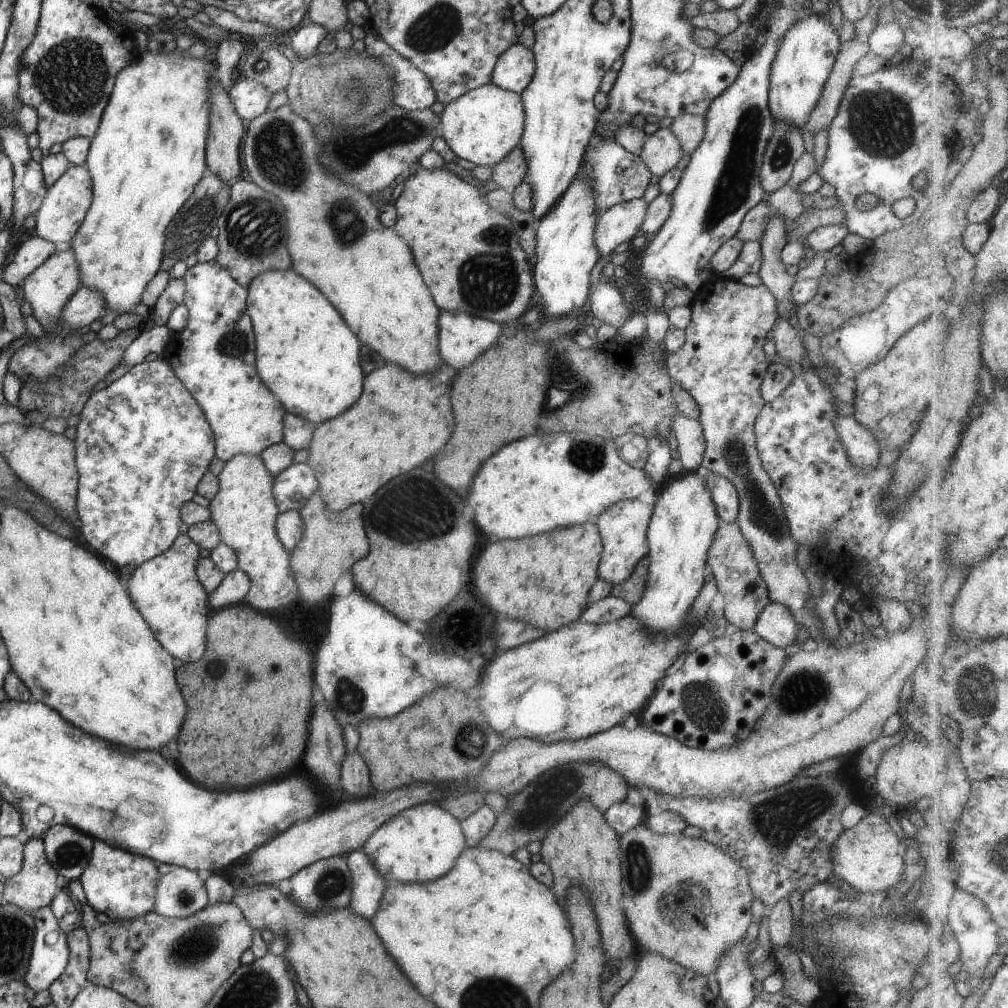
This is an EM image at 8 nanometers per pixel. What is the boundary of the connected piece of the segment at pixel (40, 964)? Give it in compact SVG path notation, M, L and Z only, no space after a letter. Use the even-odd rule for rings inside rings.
M49 906L33 910L35 931L29 970L23 978L35 992L46 990L66 968L69 961L67 933L58 924Z

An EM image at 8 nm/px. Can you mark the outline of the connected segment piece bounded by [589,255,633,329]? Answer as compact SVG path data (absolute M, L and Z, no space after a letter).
M601 255L596 263L596 268L592 269L590 280L593 287L590 294L590 319L597 324L610 324L619 329L626 324L626 321L633 316L626 302L622 297L622 293L618 291L616 286L608 284L602 275L602 268L606 264L606 256Z

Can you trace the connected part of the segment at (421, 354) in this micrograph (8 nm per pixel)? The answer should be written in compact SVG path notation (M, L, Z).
M285 103L284 105L271 111L264 111L261 115L253 118L246 127L246 139L242 144L242 154L244 154L244 166L250 174L250 178L266 192L272 192L276 194L284 208L286 208L286 218L288 218L288 238L287 247L292 257L292 268L296 271L296 274L302 275L308 282L311 282L328 300L334 305L334 308L342 315L342 318L346 320L346 324L350 326L352 332L358 336L361 340L361 344L369 346L371 349L376 350L386 362L394 362L394 364L400 364L402 368L414 372L414 374L428 374L432 370L436 370L440 364L442 364L442 358L438 354L438 333L439 333L439 316L438 306L434 306L434 300L430 296L430 290L428 286L424 284L422 280L422 273L418 270L418 266L414 264L414 258L410 254L410 246L406 246L406 242L402 242L402 238L392 230L392 228L386 228L380 222L379 210L382 204L384 204L380 198L380 201L374 201L363 193L357 186L348 184L348 182L340 181L335 174L327 171L319 162L319 150L321 144L315 137L313 131L313 125L311 125L305 118L297 115L292 107Z

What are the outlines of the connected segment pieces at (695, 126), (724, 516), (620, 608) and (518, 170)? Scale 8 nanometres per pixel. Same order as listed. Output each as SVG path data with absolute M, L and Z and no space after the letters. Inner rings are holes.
M681 114L673 120L670 128L678 137L683 154L691 155L704 138L705 115Z
M698 467L695 473L705 480L720 520L727 523L736 522L739 513L739 496L736 487L727 478L702 467Z
M610 594L589 607L586 606L578 619L592 624L606 624L630 614L632 607L626 600Z
M517 146L492 168L494 182L508 192L512 192L525 180L527 173L526 157L522 147Z

